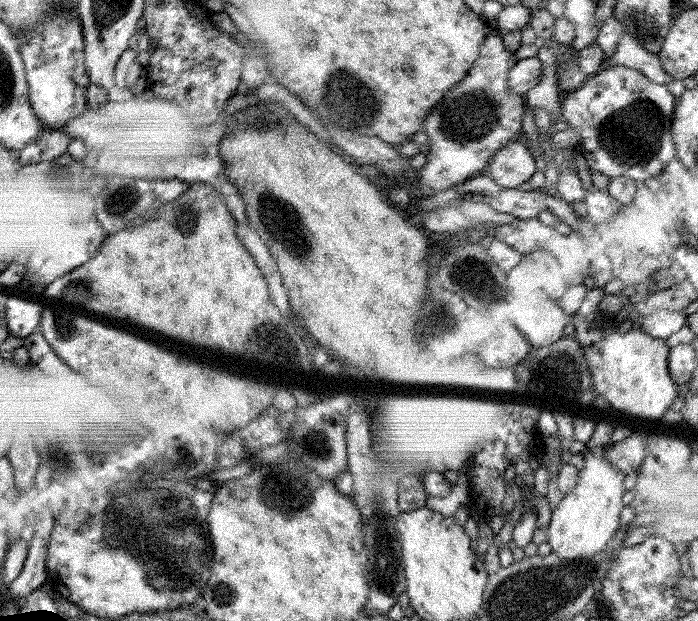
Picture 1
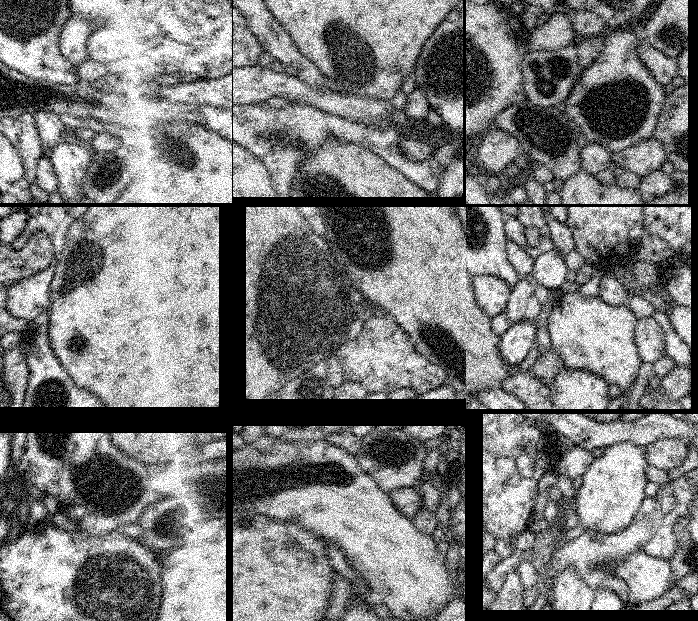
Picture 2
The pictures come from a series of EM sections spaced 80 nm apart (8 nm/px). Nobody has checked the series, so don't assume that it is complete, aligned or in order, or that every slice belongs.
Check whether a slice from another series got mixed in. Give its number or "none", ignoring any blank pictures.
none

